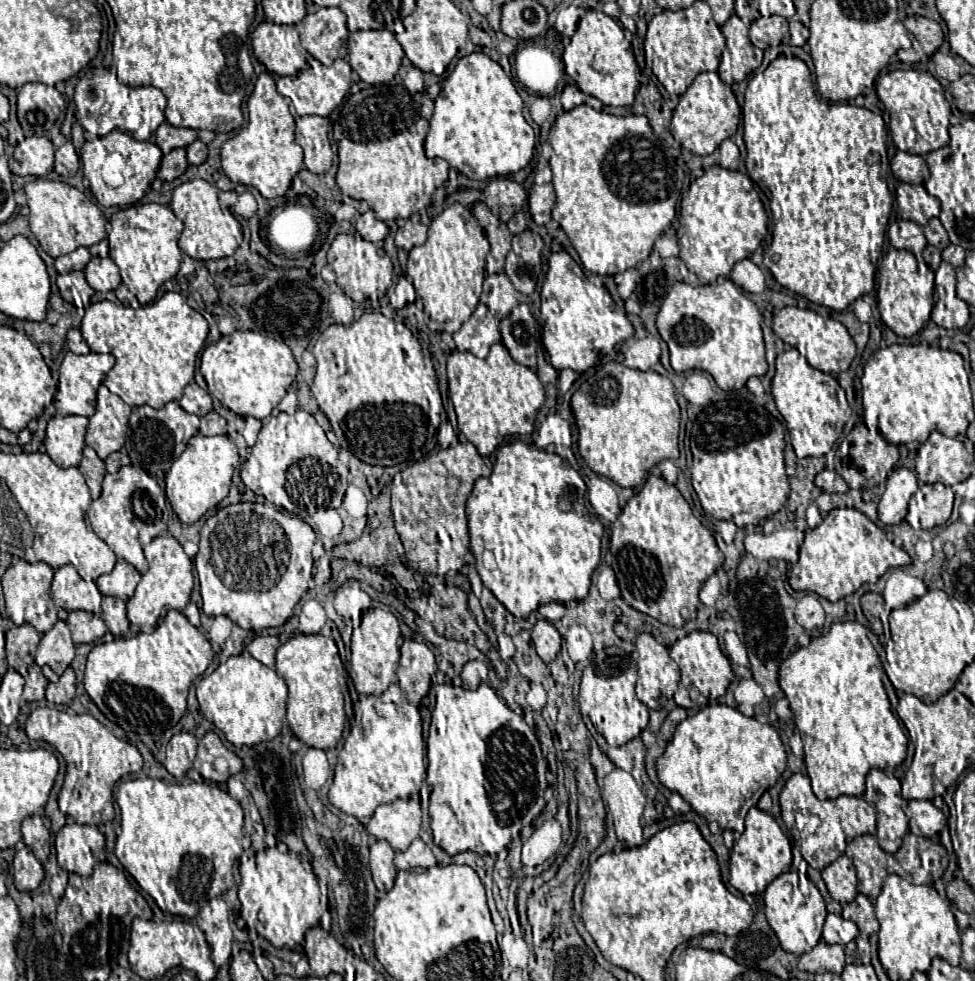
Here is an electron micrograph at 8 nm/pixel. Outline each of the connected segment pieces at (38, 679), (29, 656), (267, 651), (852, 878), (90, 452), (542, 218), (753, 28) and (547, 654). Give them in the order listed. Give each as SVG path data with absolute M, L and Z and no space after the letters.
M33 664L29 668L29 680L25 682L25 690L23 690L23 700L25 702L37 702L45 698L45 690L49 684L49 680L41 674L41 668L37 664Z
M31 624L13 626L7 632L7 662L9 662L9 666L13 666L17 672L25 674L25 670L33 664L39 640L41 640L41 634L35 628L31 628Z
M257 636L253 642L247 644L247 652L263 662L267 668L275 668L275 652L279 648L279 638L277 636Z
M845 854L839 856L831 866L823 870L823 882L827 884L827 890L833 900L837 900L841 906L849 904L857 896L857 874L851 858Z
M85 446L79 470L83 472L87 486L91 490L91 496L95 500L101 494L101 482L103 482L103 476L105 476L105 462L95 454L95 450L91 446Z
M551 184L533 186L529 192L529 210L535 224L547 224L551 220L551 210L555 204L555 192Z
M769 16L769 18L757 18L749 28L751 42L763 50L768 49L772 59L779 55L779 45L783 36L789 32L789 24L783 16Z
M537 620L537 624L531 630L531 640L535 644L535 650L539 654L539 658L549 664L551 660L555 660L555 656L561 650L561 636L555 630L555 626L547 620Z

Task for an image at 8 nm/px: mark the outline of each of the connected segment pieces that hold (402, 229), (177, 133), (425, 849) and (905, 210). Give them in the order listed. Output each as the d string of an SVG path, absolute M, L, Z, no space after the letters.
M405 220L395 232L395 246L409 252L427 240L427 226L417 220Z
M163 122L155 132L155 142L163 150L163 154L171 152L173 148L187 148L197 138L197 132L191 128L175 128Z
M415 838L405 852L397 852L393 862L395 862L395 868L397 868L397 870L431 868L431 866L437 864L431 848L429 848L421 838Z
M901 184L896 189L895 199L901 218L913 220L921 226L925 226L929 218L939 216L939 212L941 212L939 200L935 196L931 196L923 186Z

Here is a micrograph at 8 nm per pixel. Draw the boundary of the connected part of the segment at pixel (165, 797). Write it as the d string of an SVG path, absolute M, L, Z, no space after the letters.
M137 778L121 782L115 800L121 808L121 834L115 842L115 856L137 884L153 896L163 912L193 918L207 900L233 888L233 864L243 852L243 810L225 790L205 782L185 786Z

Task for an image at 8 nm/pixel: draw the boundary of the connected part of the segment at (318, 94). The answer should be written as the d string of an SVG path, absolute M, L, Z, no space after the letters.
M307 58L309 68L301 70L295 76L285 76L277 80L277 90L281 96L289 98L290 112L294 117L314 115L328 117L333 108L337 108L351 88L351 66L347 60L335 60L331 66L323 66L315 58Z

